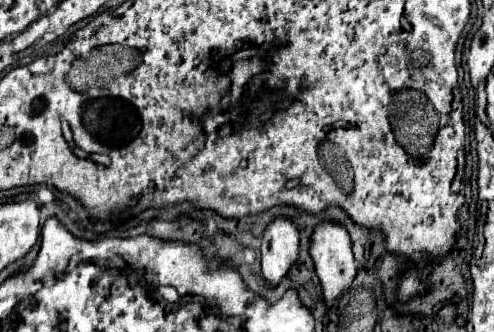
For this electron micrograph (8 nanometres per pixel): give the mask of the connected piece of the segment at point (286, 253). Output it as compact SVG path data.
M278 215L266 225L260 241L260 255L262 275L268 283L280 283L290 265L298 259L298 243L298 229L288 217Z

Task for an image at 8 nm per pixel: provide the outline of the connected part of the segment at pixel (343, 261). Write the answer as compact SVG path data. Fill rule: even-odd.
M320 221L314 227L314 233L310 235L310 255L316 265L316 273L318 273L318 279L322 285L322 293L324 293L324 301L328 305L334 305L334 301L350 289L352 279L356 275L356 261L352 255L352 243L350 243L348 231L336 221Z

